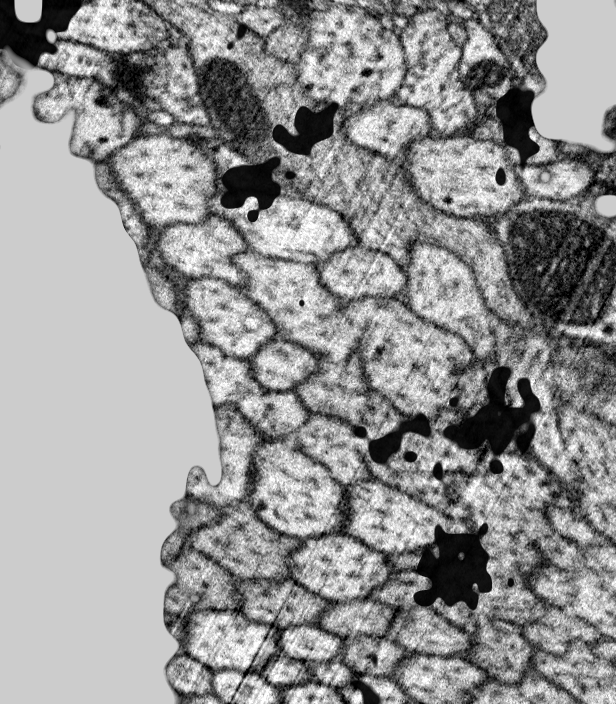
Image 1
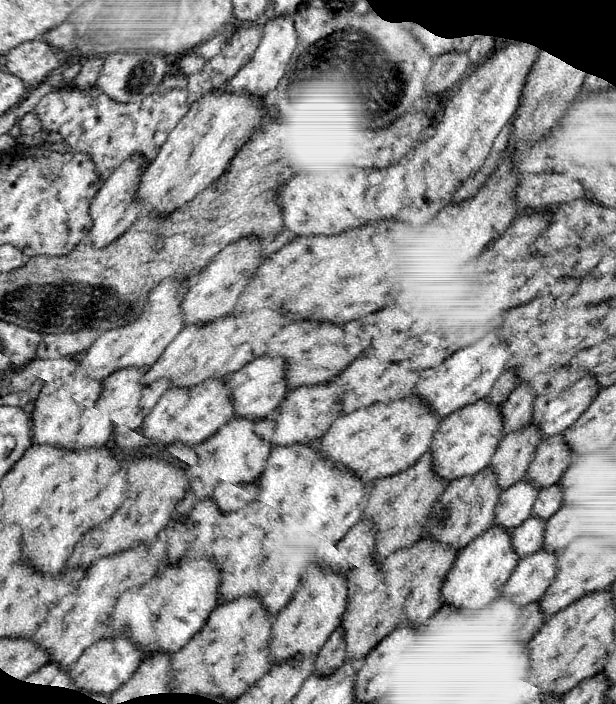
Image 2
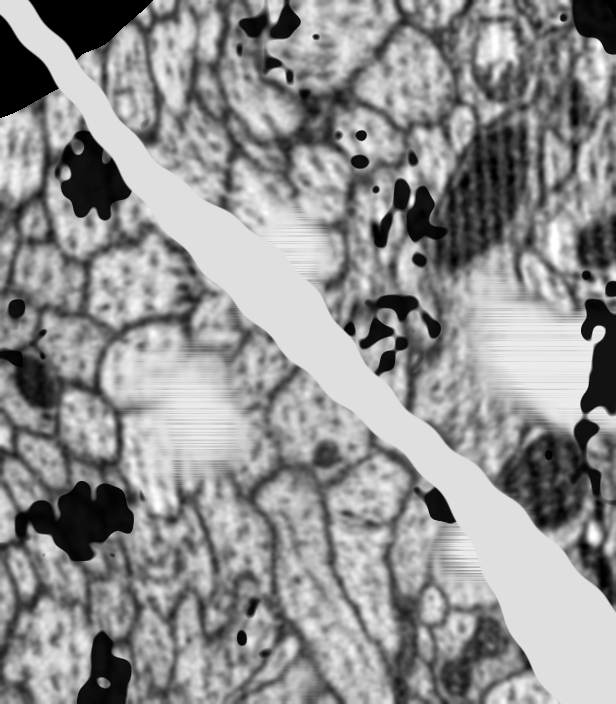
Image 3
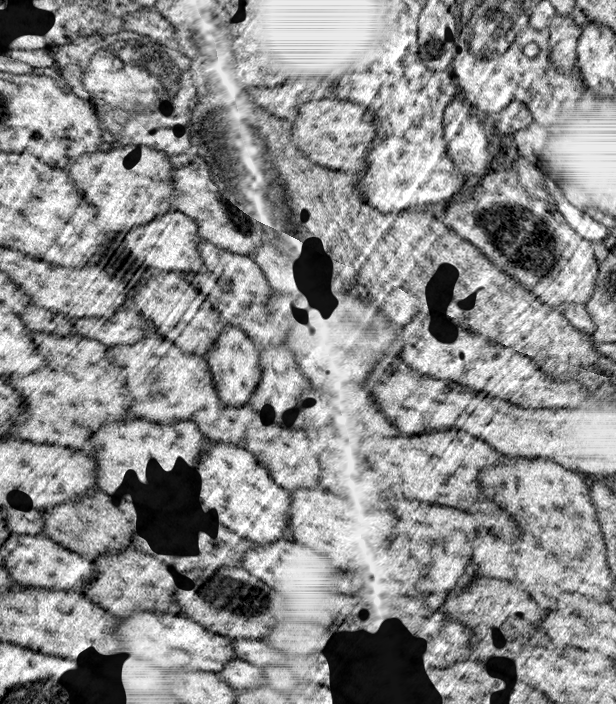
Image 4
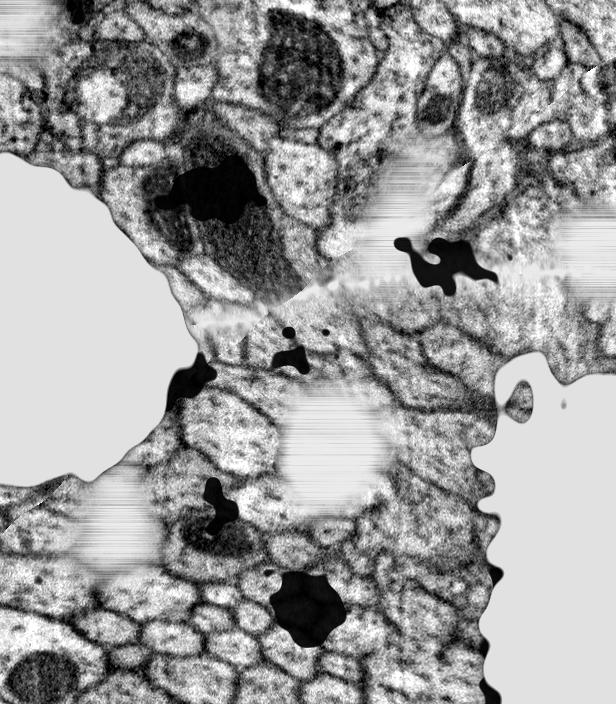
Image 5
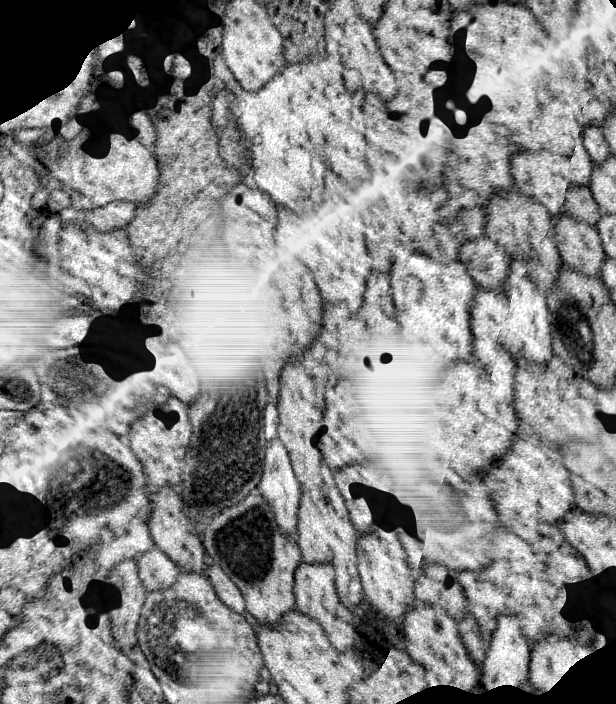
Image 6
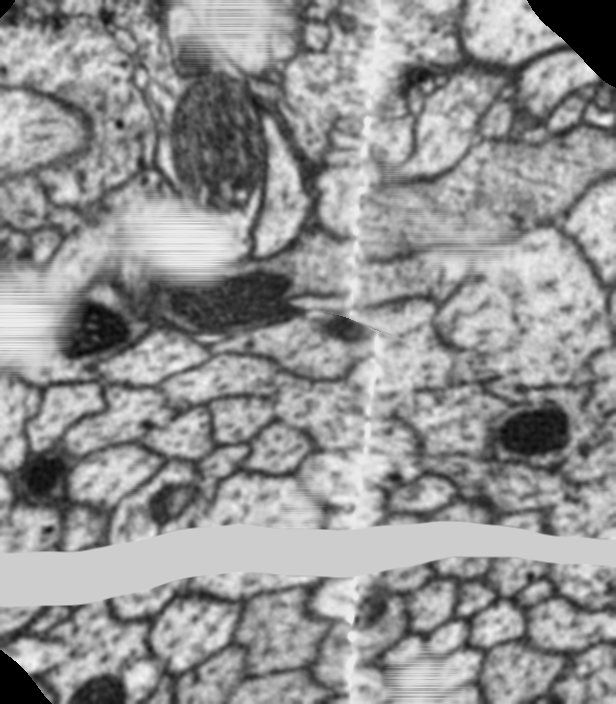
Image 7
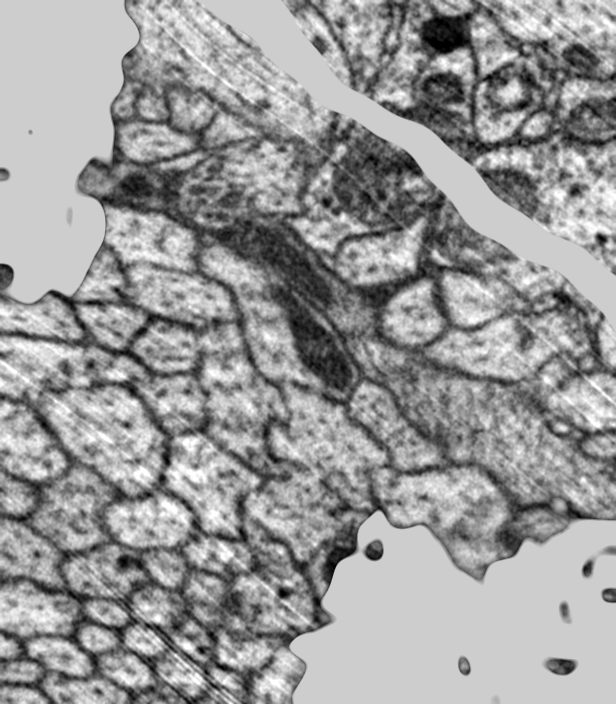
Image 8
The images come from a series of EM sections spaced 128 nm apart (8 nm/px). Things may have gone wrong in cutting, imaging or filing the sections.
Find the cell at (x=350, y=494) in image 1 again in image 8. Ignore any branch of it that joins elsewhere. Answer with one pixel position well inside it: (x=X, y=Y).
(x=198, y=471)

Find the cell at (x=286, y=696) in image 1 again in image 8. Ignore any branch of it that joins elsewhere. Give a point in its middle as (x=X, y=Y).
(x=129, y=670)

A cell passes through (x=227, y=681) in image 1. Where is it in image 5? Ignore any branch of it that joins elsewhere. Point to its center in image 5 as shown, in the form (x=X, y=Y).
(x=166, y=637)

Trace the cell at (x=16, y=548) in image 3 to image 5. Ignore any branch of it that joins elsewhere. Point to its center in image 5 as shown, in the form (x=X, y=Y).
(x=349, y=669)

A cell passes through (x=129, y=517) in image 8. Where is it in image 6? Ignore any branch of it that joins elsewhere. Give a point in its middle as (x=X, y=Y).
(x=516, y=314)

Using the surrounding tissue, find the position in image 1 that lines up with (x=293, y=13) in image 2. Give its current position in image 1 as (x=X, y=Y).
(x=578, y=182)

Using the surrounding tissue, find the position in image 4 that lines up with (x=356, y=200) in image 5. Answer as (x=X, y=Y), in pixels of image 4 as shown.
(x=365, y=144)

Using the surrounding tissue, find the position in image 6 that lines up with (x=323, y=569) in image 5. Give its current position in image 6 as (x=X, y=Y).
(x=510, y=219)

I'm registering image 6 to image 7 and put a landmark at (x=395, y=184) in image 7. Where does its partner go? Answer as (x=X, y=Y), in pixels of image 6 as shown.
(x=165, y=243)

